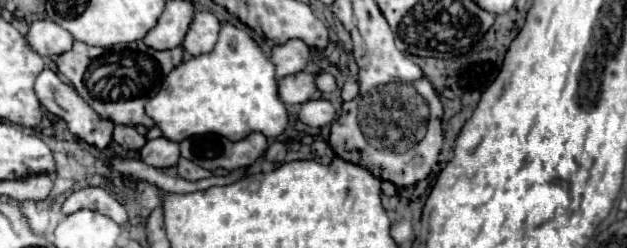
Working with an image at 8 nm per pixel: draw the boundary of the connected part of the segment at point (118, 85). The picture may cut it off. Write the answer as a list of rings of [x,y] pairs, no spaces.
[[[141,40],[129,44],[115,44],[109,48],[75,42],[75,46],[69,52],[63,52],[57,58],[57,68],[103,118],[111,118],[115,124],[153,128],[153,120],[145,114],[145,104],[149,98],[157,96],[167,74],[181,62],[183,62],[181,46],[159,52],[149,48]]]

